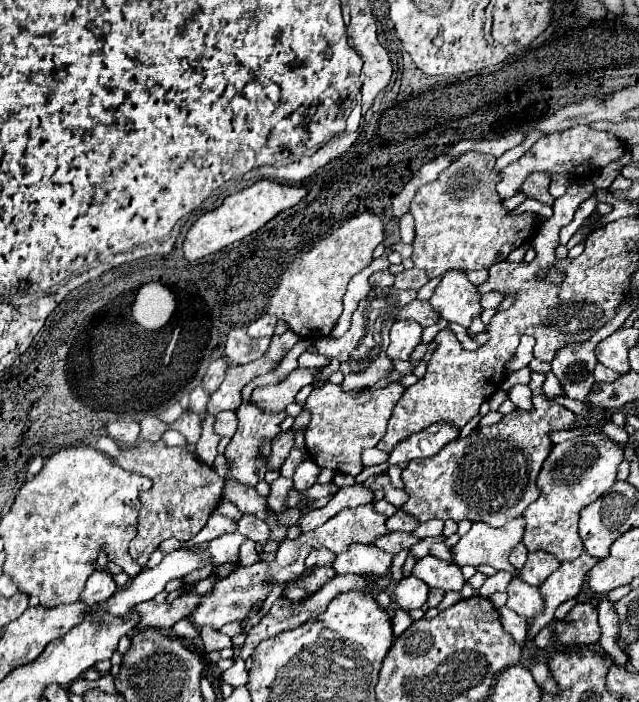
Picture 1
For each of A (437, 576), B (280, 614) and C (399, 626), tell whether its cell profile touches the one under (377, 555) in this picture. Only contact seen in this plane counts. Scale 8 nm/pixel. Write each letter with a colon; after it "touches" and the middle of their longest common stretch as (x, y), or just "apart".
A: apart
B: touches (348, 573)
C: apart

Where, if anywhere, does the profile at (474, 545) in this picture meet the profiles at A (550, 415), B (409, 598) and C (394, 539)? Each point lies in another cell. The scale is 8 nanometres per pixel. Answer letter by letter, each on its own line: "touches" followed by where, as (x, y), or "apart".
A: touches (499, 526)
B: apart
C: apart

